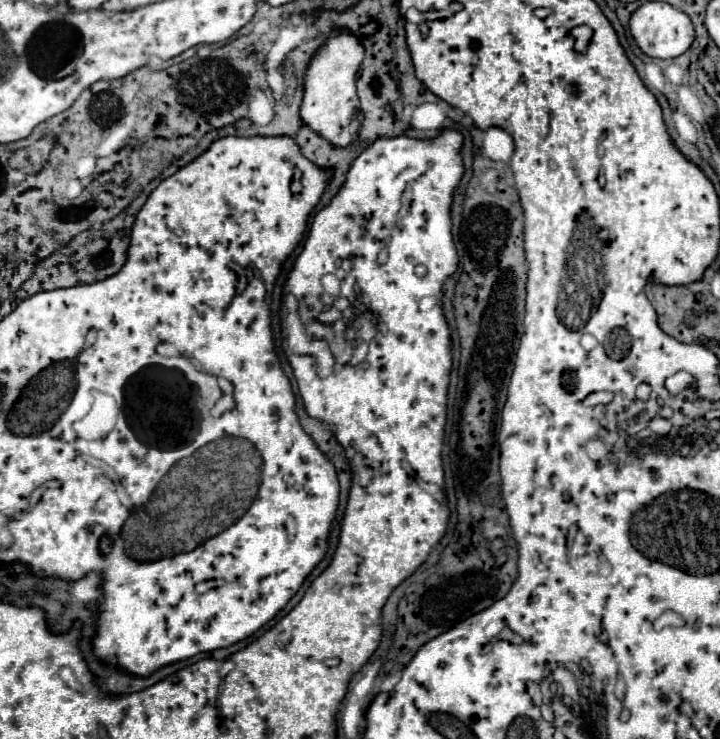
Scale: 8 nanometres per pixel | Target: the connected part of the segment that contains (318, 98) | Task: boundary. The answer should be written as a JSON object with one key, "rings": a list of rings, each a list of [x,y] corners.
{"rings":[[[341,31],[337,37],[331,37],[311,59],[305,75],[305,95],[301,105],[301,119],[305,125],[311,125],[323,139],[333,147],[349,147],[361,129],[359,121],[359,97],[355,89],[355,75],[364,58],[364,49],[353,35]]]}

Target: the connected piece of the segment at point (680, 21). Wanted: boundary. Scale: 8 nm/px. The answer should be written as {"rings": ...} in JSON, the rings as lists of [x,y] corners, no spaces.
{"rings":[[[647,1],[643,3],[631,17],[631,35],[635,37],[637,45],[641,47],[641,51],[649,57],[657,57],[657,59],[673,59],[679,57],[681,53],[685,53],[693,39],[695,39],[695,29],[691,19],[675,9],[669,3],[655,3],[655,1]]]}

